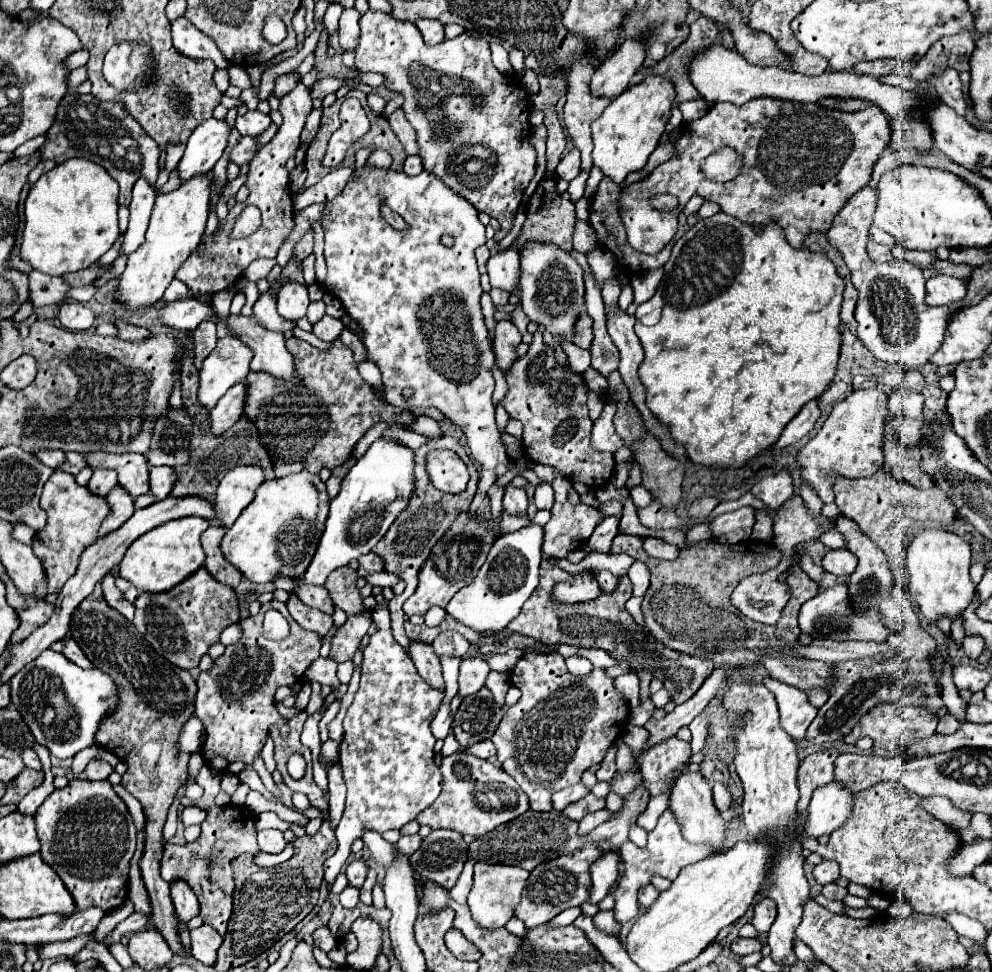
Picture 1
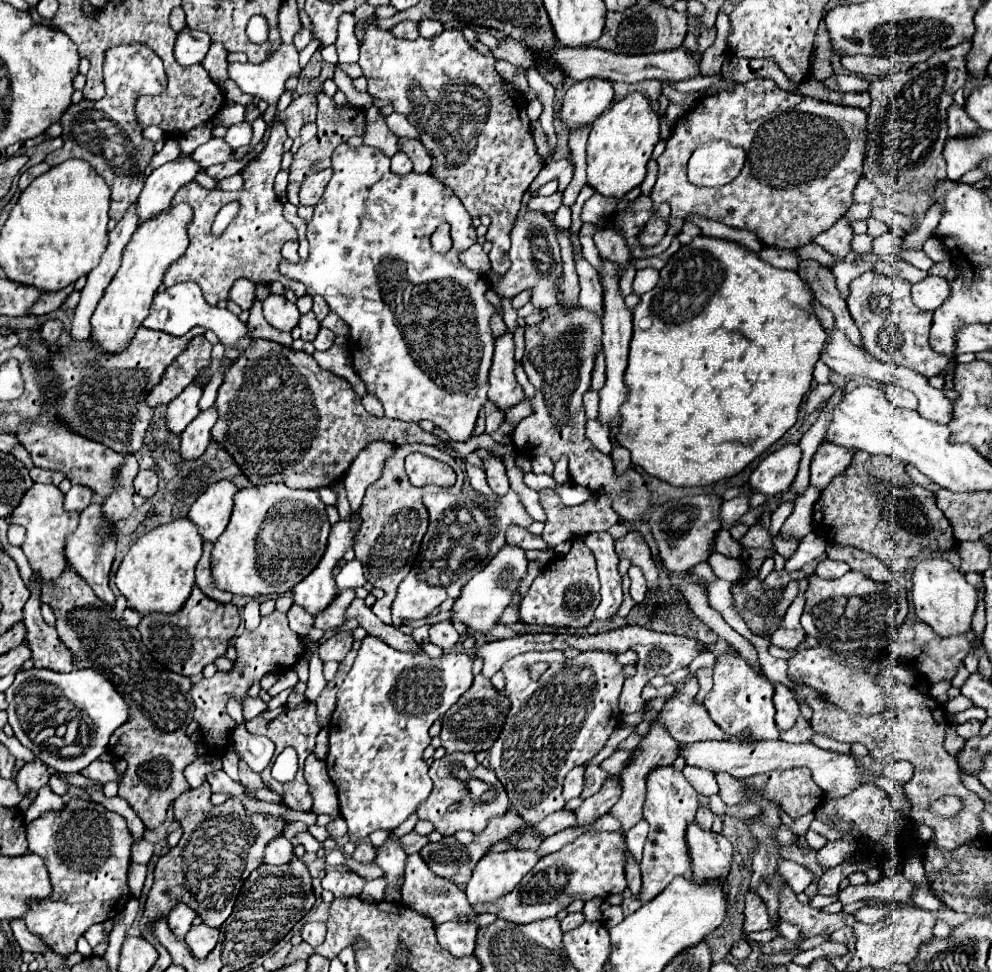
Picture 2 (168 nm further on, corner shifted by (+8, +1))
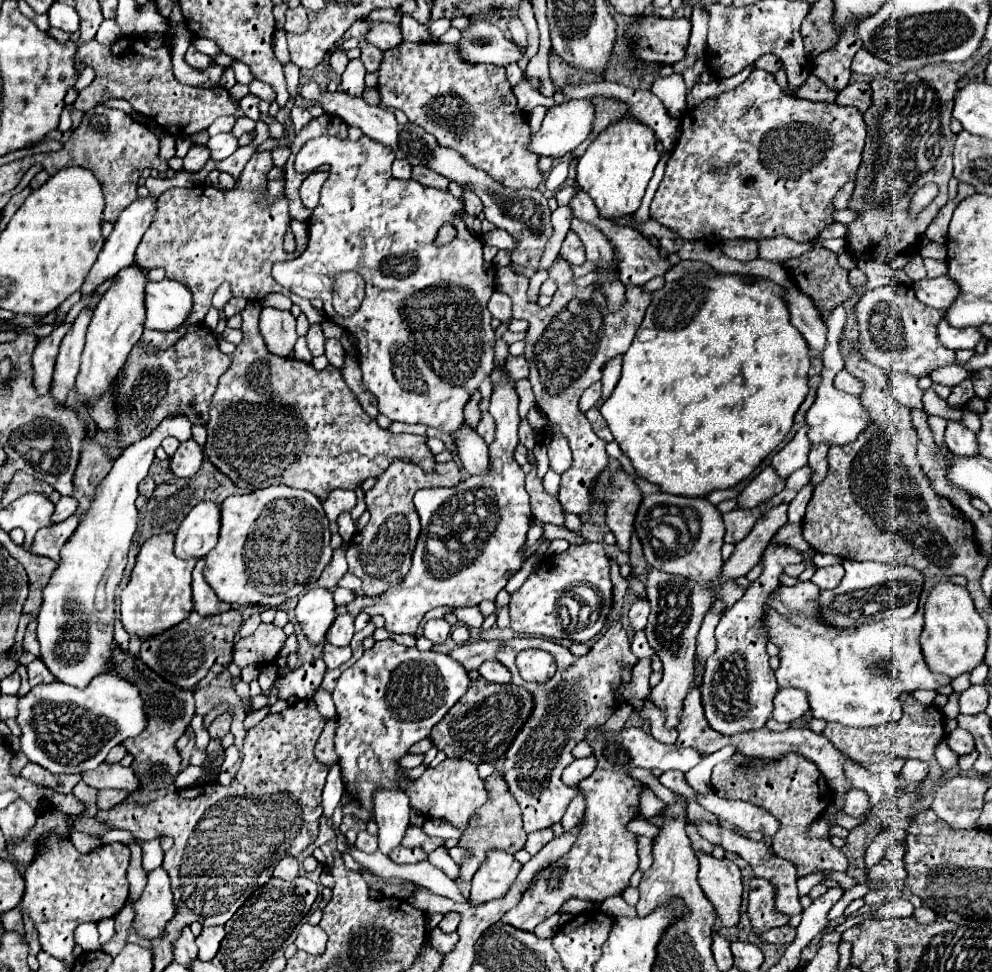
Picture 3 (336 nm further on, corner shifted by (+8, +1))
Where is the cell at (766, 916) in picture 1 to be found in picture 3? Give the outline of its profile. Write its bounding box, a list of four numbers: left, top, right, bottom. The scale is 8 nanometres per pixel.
[748,878,790,934]

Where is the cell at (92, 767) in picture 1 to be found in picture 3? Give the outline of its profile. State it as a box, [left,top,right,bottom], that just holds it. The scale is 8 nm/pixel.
[82,762,140,794]

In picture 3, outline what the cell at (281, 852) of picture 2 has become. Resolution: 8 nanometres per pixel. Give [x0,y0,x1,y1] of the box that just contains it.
[274,856,300,880]

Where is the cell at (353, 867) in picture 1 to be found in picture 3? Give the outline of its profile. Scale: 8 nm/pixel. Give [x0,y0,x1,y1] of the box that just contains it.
[354,830,378,854]

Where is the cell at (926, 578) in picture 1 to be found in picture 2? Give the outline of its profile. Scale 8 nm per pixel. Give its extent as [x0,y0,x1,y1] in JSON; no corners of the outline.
[912,560,976,636]

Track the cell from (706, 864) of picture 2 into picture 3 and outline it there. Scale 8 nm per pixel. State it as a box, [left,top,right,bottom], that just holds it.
[698,854,742,926]

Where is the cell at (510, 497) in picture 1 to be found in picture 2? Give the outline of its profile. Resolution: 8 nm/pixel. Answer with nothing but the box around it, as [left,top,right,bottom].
[484,458,510,496]

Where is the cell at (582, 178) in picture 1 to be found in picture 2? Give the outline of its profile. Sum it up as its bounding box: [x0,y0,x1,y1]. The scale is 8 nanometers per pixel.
[555,205,571,230]

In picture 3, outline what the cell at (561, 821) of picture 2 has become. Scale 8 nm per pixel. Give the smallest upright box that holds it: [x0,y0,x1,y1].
[524,828,554,856]

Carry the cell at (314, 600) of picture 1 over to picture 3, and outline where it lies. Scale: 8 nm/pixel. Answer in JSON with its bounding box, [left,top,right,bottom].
[328,616,354,646]

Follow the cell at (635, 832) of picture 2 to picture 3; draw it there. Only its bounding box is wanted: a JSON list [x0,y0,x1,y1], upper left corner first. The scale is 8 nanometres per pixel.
[638,836,652,872]

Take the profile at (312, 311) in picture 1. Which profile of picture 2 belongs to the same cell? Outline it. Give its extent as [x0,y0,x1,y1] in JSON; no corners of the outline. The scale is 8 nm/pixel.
[300,310,320,340]

